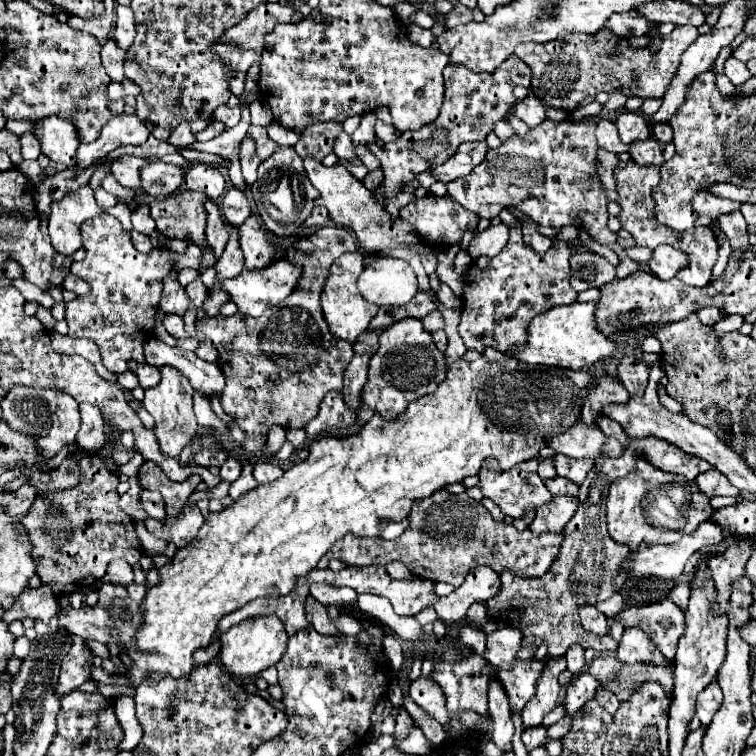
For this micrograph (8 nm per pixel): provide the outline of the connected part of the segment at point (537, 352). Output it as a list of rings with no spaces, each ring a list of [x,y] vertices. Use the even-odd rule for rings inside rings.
[[[574,302],[568,306],[556,306],[550,312],[536,316],[528,328],[528,346],[522,352],[518,352],[516,358],[528,364],[556,366],[566,370],[588,370],[596,362],[612,358],[618,344],[596,328],[594,312],[596,302]]]

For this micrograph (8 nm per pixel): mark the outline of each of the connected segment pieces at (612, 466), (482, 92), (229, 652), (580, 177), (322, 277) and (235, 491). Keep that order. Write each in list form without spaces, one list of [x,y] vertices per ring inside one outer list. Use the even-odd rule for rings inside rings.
[[[658,438],[632,440],[620,458],[598,456],[596,468],[590,470],[586,484],[580,486],[578,500],[582,500],[582,512],[578,512],[576,520],[572,520],[572,534],[568,534],[568,552],[562,552],[560,558],[554,560],[550,572],[542,578],[520,580],[518,576],[510,576],[510,572],[502,572],[502,588],[498,596],[488,602],[494,620],[506,622],[508,626],[522,630],[524,646],[540,646],[544,640],[554,638],[554,656],[564,656],[572,644],[580,644],[582,648],[594,648],[596,652],[614,652],[614,648],[618,648],[618,642],[612,636],[594,636],[586,632],[582,624],[578,624],[578,606],[598,604],[600,600],[614,594],[612,586],[622,580],[618,564],[626,560],[630,548],[610,540],[606,528],[606,492],[610,482],[634,470],[636,452],[640,452],[640,456],[646,456],[646,460],[650,460],[650,464],[654,464],[656,468],[662,468],[664,472],[672,474],[684,474],[688,480],[694,480],[694,476],[712,470],[708,462],[698,460],[696,456],[686,456],[684,452],[678,452],[678,448],[670,448],[670,444]]]
[[[514,54],[504,64],[500,64],[494,74],[476,74],[462,66],[448,64],[444,68],[444,106],[438,118],[426,124],[426,128],[420,128],[416,132],[404,132],[400,138],[384,146],[368,144],[372,154],[380,160],[384,172],[384,182],[374,192],[376,198],[384,202],[384,196],[396,196],[400,192],[400,184],[414,180],[418,172],[424,172],[430,166],[446,162],[454,154],[454,148],[458,148],[458,144],[484,140],[494,122],[504,120],[512,106],[518,102],[512,94],[514,86],[530,86],[530,80],[530,66],[518,60],[518,56]]]
[[[274,614],[268,616],[254,616],[248,618],[246,622],[240,622],[226,630],[220,638],[220,660],[226,664],[228,672],[232,672],[236,678],[250,678],[258,676],[262,670],[274,666],[280,658],[282,652],[288,644],[288,634],[282,626],[282,620]]]
[[[546,118],[526,136],[512,136],[496,150],[488,150],[482,164],[468,176],[448,184],[448,194],[480,218],[496,218],[502,208],[514,208],[542,226],[562,228],[572,224],[590,230],[600,244],[612,244],[616,234],[606,226],[608,198],[596,174],[594,130],[594,120],[574,124]]]
[[[324,230],[322,234],[326,234],[326,238],[320,242],[320,246],[314,246],[316,242],[316,234],[314,236],[306,236],[300,238],[298,242],[294,242],[294,250],[288,250],[288,254],[292,254],[292,260],[302,264],[304,272],[302,272],[302,280],[300,280],[300,288],[294,290],[292,296],[286,298],[286,302],[266,310],[260,318],[248,318],[242,316],[240,312],[234,316],[216,316],[216,318],[198,318],[196,320],[196,328],[200,332],[204,332],[216,346],[218,350],[218,366],[226,376],[226,388],[222,392],[220,404],[224,408],[224,412],[228,416],[234,418],[234,422],[244,430],[246,440],[240,444],[240,448],[248,454],[248,456],[258,456],[258,436],[266,438],[270,426],[282,426],[284,430],[292,428],[302,428],[304,420],[310,420],[312,416],[316,416],[312,410],[318,410],[318,400],[322,400],[322,396],[326,396],[326,392],[336,390],[342,392],[342,378],[344,378],[344,370],[350,364],[354,352],[352,352],[352,344],[334,338],[332,332],[328,332],[328,324],[324,320],[322,308],[320,308],[320,294],[328,276],[328,268],[332,264],[332,252],[336,252],[336,248],[354,248],[354,240],[346,230]]]
[[[244,464],[242,476],[240,476],[234,484],[230,484],[230,498],[232,498],[232,500],[238,500],[242,494],[254,490],[256,486],[258,486],[258,484],[256,484],[256,480],[254,480],[254,476],[252,476],[252,464]]]

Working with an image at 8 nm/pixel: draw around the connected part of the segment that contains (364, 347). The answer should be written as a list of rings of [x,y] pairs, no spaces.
[[[364,332],[362,340],[358,340],[358,344],[354,344],[354,352],[356,354],[374,354],[378,350],[378,332]]]

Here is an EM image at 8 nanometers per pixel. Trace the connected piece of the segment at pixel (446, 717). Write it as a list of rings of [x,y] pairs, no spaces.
[[[418,678],[410,686],[410,698],[426,710],[432,718],[436,718],[442,726],[450,726],[450,714],[446,708],[446,698],[442,688],[432,678]]]

